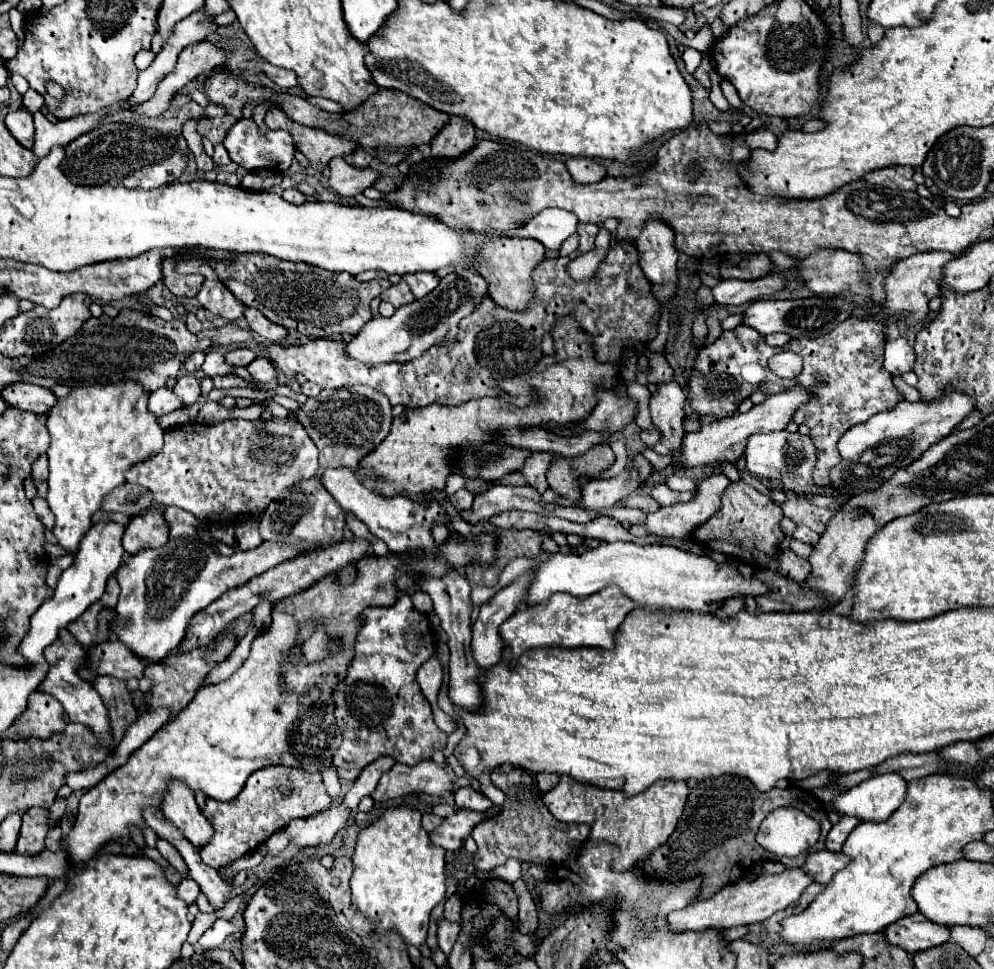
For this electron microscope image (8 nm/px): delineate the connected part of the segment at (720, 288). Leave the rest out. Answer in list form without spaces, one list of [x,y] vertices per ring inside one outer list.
[[[766,275],[762,279],[754,279],[754,281],[720,281],[714,289],[714,303],[722,303],[722,305],[746,305],[754,299],[760,299],[764,295],[774,295],[778,289],[784,287],[782,277],[778,275]]]

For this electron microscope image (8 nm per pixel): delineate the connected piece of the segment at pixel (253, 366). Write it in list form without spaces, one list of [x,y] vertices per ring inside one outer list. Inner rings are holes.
[[[256,357],[246,369],[248,369],[248,373],[250,373],[258,383],[262,383],[262,385],[270,385],[270,383],[274,383],[274,379],[276,379],[276,369],[274,369],[274,365],[272,365],[268,359],[264,359],[264,357]]]

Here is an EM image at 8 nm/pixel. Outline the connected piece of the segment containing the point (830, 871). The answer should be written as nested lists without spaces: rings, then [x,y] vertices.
[[[816,851],[816,853],[810,853],[806,857],[806,863],[802,867],[804,873],[808,873],[814,881],[818,883],[828,883],[836,871],[840,871],[850,859],[842,853],[830,853],[830,851]]]

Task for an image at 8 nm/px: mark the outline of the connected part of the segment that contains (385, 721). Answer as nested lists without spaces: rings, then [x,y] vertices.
[[[400,595],[392,607],[376,607],[364,611],[364,625],[356,637],[354,659],[342,683],[332,693],[336,725],[342,731],[342,745],[334,755],[334,767],[346,781],[354,781],[360,771],[382,755],[390,755],[398,763],[420,763],[400,759],[430,759],[434,751],[446,747],[446,733],[440,731],[432,719],[432,709],[420,691],[416,671],[434,655],[434,633],[430,629],[428,615],[414,609],[410,595]]]

